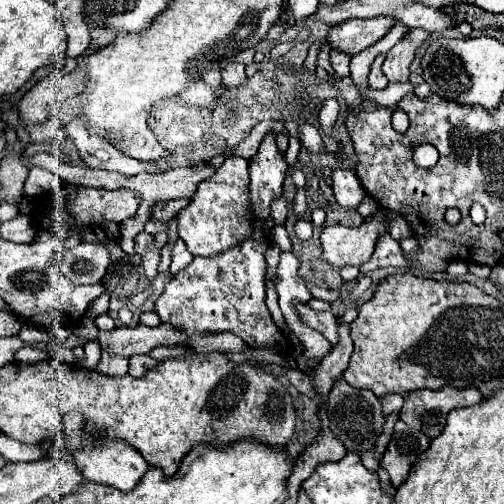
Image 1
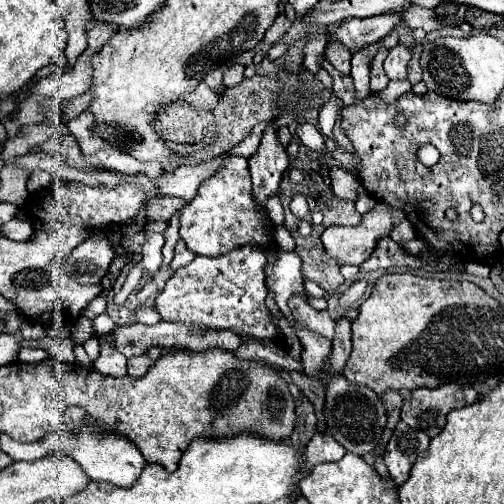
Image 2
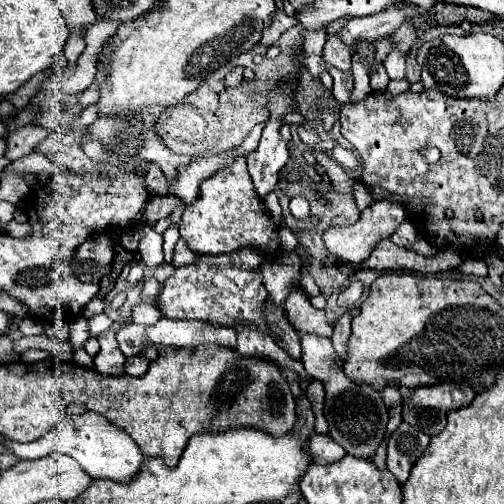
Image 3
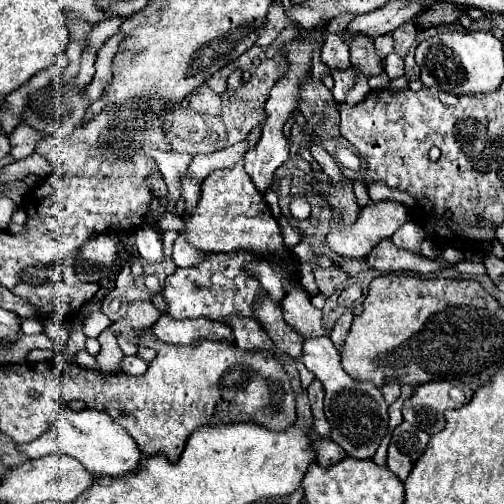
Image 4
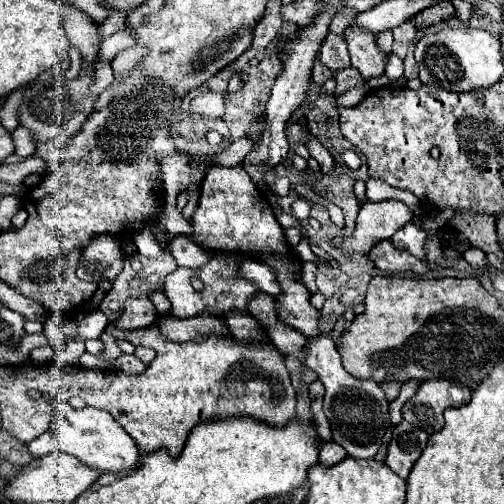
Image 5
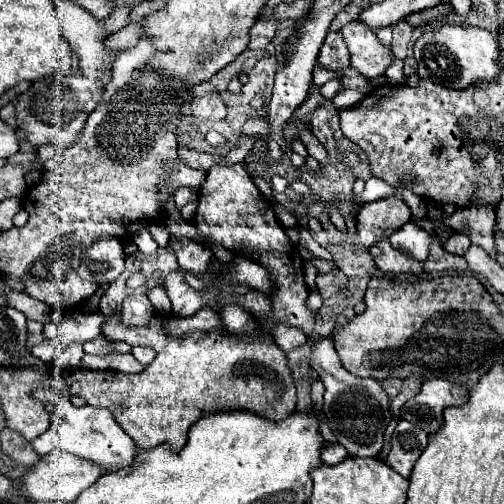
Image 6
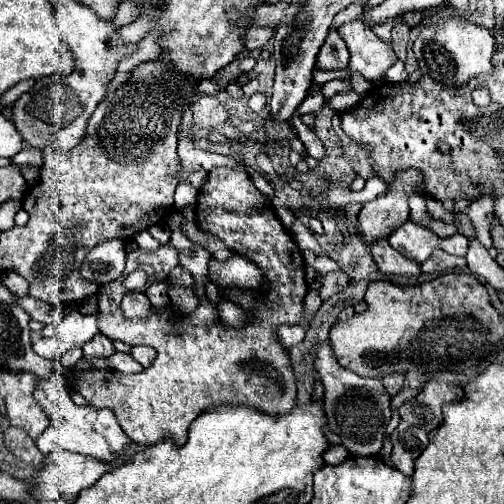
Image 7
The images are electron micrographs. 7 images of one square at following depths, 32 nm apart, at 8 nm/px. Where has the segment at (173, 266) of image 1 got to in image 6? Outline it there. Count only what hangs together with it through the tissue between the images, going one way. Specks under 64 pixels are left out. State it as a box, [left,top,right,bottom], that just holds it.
[170,240,212,278]

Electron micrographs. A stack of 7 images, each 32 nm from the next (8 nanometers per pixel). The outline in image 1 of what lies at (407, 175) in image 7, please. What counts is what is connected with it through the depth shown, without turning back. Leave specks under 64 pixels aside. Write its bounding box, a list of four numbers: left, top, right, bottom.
[320,208,390,266]

